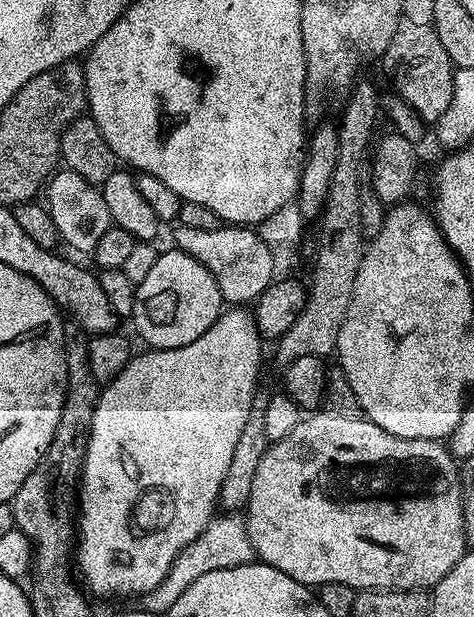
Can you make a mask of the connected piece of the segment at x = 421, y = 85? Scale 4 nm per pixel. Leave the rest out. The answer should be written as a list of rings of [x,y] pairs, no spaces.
[[[404,18],[397,25],[397,33],[393,33],[393,41],[389,41],[389,49],[381,56],[382,63],[395,86],[392,87],[394,94],[404,99],[423,118],[424,124],[438,123],[441,113],[449,109],[449,101],[453,99],[456,68],[452,67],[441,41],[437,41],[437,33],[430,22],[418,23],[415,19]]]

